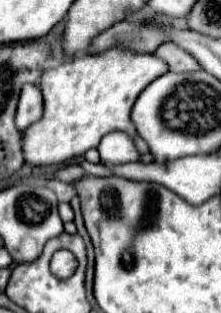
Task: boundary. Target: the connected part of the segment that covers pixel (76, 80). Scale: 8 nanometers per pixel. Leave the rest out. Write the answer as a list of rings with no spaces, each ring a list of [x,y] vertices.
[[[112,48],[102,54],[86,54],[86,56],[76,56],[70,62],[64,62],[56,68],[44,70],[42,72],[42,96],[44,96],[44,114],[34,126],[28,126],[22,132],[22,152],[24,152],[24,162],[30,166],[54,166],[62,164],[66,160],[82,156],[86,150],[96,148],[102,136],[108,132],[126,132],[132,138],[136,136],[136,130],[130,122],[130,110],[138,94],[158,76],[168,72],[168,66],[164,60],[156,58],[154,54],[128,54],[122,48]]]

